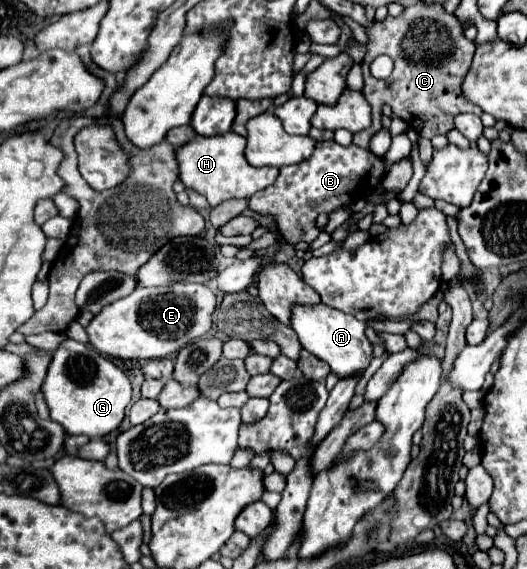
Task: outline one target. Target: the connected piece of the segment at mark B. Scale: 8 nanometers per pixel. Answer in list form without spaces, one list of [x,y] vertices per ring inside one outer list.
[[[333,139],[319,141],[309,159],[283,167],[273,187],[267,187],[265,191],[253,195],[253,199],[249,199],[249,209],[259,215],[269,215],[287,243],[311,243],[319,235],[319,229],[315,225],[319,213],[333,213],[341,207],[353,205],[359,199],[367,199],[379,187],[385,173],[385,157],[377,157],[369,149],[361,149],[357,145],[341,147]]]

